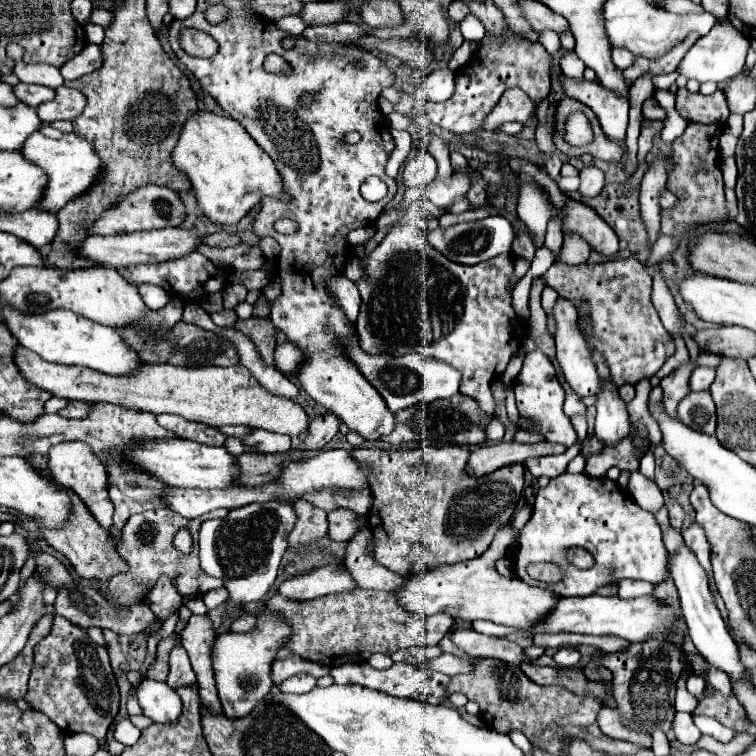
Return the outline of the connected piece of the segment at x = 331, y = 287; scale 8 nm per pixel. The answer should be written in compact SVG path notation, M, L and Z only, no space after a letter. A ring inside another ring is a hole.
M334 276L332 280L326 280L326 284L328 284L328 292L334 296L334 300L340 306L340 310L344 312L344 316L352 324L356 324L358 308L360 308L360 292L358 292L356 284L352 280L348 280L346 276L344 276L344 280Z

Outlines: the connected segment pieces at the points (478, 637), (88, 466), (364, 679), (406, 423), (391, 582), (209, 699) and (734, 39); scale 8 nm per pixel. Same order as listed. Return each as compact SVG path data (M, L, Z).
M456 628L456 632L452 634L452 640L458 648L462 648L466 654L476 658L498 658L510 664L518 664L522 654L522 648L516 642L510 642L508 638L486 636L476 630Z
M60 442L48 450L48 472L64 488L72 490L92 512L92 516L108 530L112 524L112 502L108 500L108 478L104 466L96 460L90 446L84 442Z
M362 662L362 664L342 664L342 666L334 666L330 670L330 676L334 678L334 684L358 684L358 686L366 686L390 696L402 696L402 698L416 698L428 704L440 704L442 700L446 700L446 686L448 686L448 676L440 674L440 672L432 672L432 670L422 670L418 666L410 666L410 664L392 664L388 670L376 670L370 664Z
M456 394L450 398L442 398L428 404L416 404L396 414L396 428L392 434L384 436L382 442L390 446L400 446L402 442L422 442L426 446L442 448L442 446L470 446L486 442L486 426L494 418L494 414L486 414L480 410L478 402L470 396Z
M364 530L358 536L354 536L348 542L344 566L358 580L360 588L400 592L404 588L406 580L402 576L396 576L394 572L388 572L370 554L366 554L366 548L368 548L370 540L372 540L372 532L370 530Z
M192 614L186 630L182 632L180 644L188 652L192 668L196 672L202 704L208 710L212 710L214 714L222 714L222 708L220 708L220 702L218 702L218 696L216 696L212 666L210 666L210 646L212 646L214 638L216 638L216 634L212 630L210 618Z
M720 20L714 24L714 28L702 36L682 58L678 64L678 74L688 78L688 80L698 80L698 82L716 82L722 84L726 80L732 80L734 76L742 74L744 70L744 60L748 52L748 40L732 26L730 20Z

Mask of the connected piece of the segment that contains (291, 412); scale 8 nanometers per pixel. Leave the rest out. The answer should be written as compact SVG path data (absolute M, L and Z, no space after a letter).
M22 346L16 350L16 366L32 384L68 400L110 402L150 414L178 414L186 420L204 422L208 426L240 424L286 436L298 436L308 430L308 416L304 408L290 398L268 392L244 366L182 368L174 364L144 364L136 376L104 376L90 368L46 362Z

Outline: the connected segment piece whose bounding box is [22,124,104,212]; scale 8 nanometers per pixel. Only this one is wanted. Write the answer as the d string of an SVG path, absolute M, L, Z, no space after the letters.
M44 124L40 130L36 130L28 138L28 144L24 144L22 154L26 160L30 160L32 164L38 164L48 172L48 186L44 190L44 200L40 208L52 210L52 212L58 212L68 202L86 194L100 180L100 172L104 170L100 156L96 154L94 146L88 144L88 140L84 140L74 132L68 132L68 134L60 132L48 124Z

